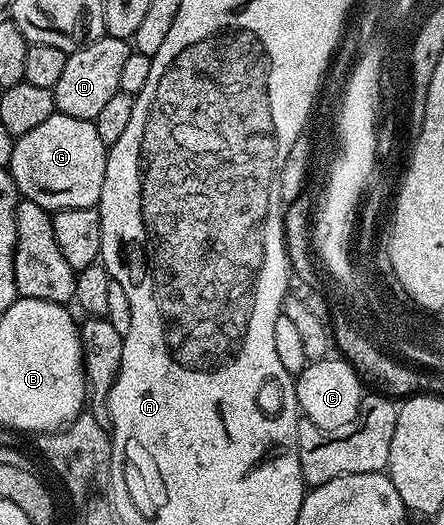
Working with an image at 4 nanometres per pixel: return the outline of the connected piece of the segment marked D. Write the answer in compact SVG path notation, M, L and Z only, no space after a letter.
M105 34L104 38L71 52L62 78L54 88L57 112L61 115L95 121L100 110L106 105L106 101L110 101L114 93L121 91L122 69L126 65L126 57L129 53L129 40L116 39L110 34Z

